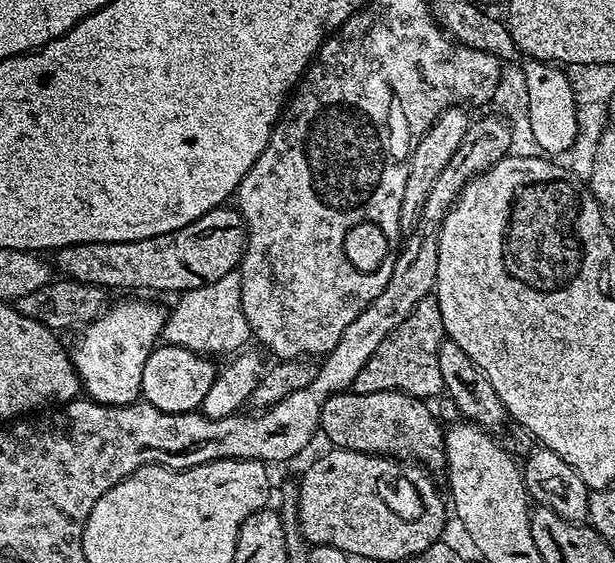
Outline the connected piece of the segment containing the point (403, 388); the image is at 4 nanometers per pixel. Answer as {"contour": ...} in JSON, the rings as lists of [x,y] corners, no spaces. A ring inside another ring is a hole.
{"contour":[[[424,297],[423,303],[419,303],[419,307],[415,307],[415,311],[411,311],[411,315],[407,315],[407,319],[403,319],[403,323],[399,323],[395,331],[387,335],[387,339],[383,339],[383,343],[379,343],[375,355],[367,359],[363,371],[355,375],[352,391],[397,391],[422,399],[436,398],[445,387],[439,371],[439,347],[442,341],[437,335],[429,335],[431,331],[445,331],[443,315],[440,311],[427,311],[427,297]]]}

